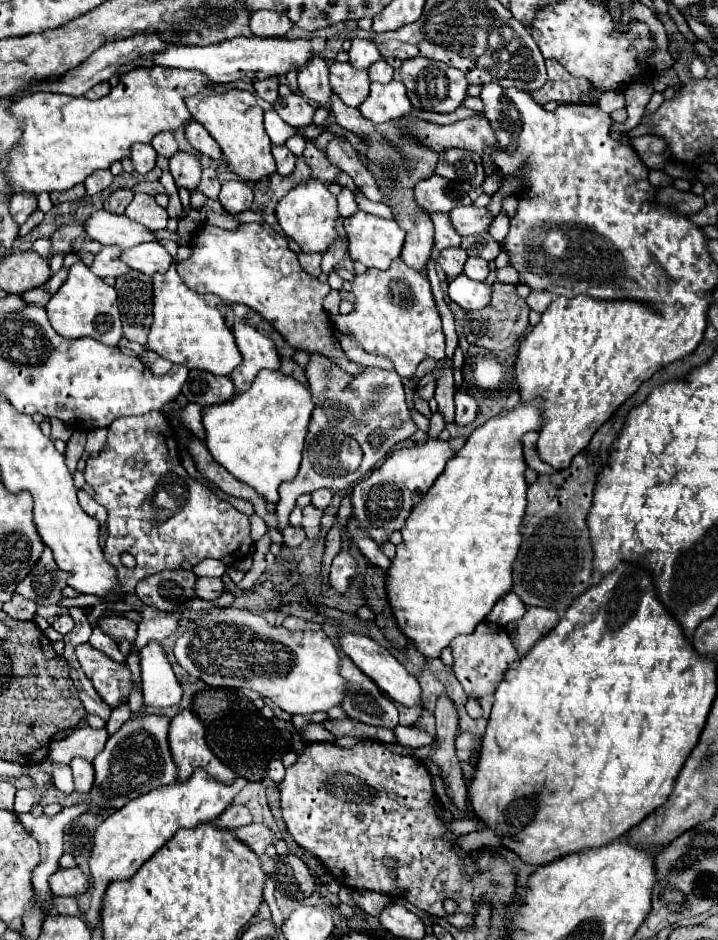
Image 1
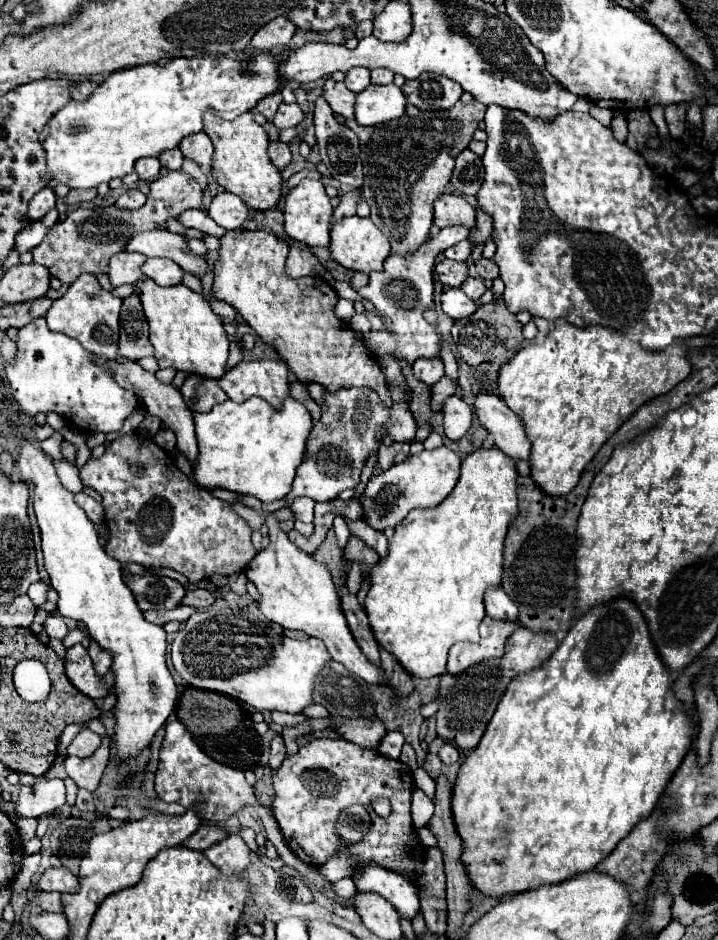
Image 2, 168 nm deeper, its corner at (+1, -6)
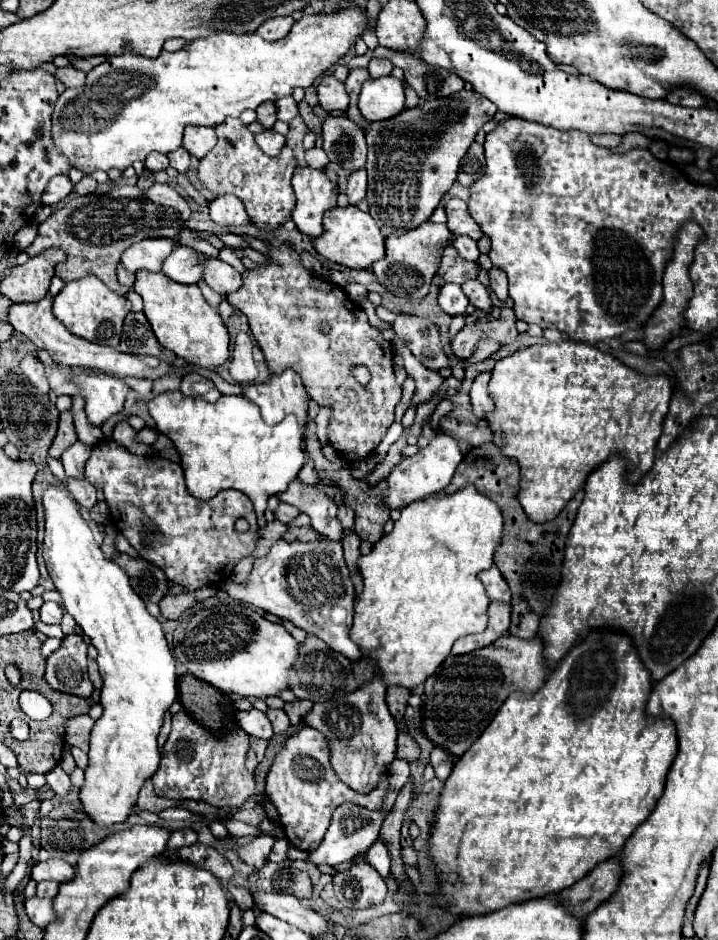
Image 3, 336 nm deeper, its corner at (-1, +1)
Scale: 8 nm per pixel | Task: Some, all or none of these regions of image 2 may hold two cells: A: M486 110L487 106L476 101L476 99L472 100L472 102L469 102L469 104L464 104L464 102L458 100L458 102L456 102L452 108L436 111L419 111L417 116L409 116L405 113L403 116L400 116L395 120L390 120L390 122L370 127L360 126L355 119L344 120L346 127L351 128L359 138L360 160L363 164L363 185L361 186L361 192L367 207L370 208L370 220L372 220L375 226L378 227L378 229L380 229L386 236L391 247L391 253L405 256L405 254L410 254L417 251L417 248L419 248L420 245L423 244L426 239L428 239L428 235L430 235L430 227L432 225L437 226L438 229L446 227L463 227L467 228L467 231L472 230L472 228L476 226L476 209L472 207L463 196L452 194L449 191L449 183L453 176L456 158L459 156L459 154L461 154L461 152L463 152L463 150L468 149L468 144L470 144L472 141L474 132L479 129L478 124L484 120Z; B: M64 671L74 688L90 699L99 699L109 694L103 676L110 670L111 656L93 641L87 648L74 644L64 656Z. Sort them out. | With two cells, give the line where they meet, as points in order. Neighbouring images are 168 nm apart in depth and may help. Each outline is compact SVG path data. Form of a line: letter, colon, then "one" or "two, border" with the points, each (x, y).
A: two, border (448, 191), (444, 192), (433, 204), (433, 224)
B: two, border (87, 649), (94, 673), (101, 677)

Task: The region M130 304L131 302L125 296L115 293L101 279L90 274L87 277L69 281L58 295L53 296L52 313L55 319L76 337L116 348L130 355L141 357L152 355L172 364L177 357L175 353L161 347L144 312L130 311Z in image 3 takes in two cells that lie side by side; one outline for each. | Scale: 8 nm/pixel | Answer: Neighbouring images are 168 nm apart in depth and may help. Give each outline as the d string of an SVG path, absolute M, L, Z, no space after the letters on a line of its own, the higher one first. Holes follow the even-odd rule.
M90 274L69 281L58 295L53 296L52 313L76 337L116 348L121 341L124 318L131 310L130 304L125 296L115 293L101 279Z
M129 311L126 314L121 341L116 349L122 353L141 357L152 355L169 364L172 364L177 357L175 353L158 343L144 312Z

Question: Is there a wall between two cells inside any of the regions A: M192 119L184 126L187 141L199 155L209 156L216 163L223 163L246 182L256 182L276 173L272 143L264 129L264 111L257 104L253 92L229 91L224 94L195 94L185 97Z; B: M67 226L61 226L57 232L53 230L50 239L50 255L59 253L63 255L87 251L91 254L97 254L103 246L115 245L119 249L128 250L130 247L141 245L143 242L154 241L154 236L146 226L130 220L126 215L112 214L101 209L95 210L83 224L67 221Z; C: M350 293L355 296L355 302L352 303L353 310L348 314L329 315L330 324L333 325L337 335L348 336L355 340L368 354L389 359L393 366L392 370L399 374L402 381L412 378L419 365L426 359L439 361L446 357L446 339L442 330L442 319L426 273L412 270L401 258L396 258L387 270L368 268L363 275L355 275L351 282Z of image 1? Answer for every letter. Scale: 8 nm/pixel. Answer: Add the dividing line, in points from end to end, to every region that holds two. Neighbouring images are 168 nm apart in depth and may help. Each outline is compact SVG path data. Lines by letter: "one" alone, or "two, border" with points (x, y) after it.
A: two, border (192, 119), (198, 121), (220, 147), (223, 154), (223, 162)
B: two, border (82, 224), (86, 235), (92, 240), (96, 240), (102, 246)
C: one

